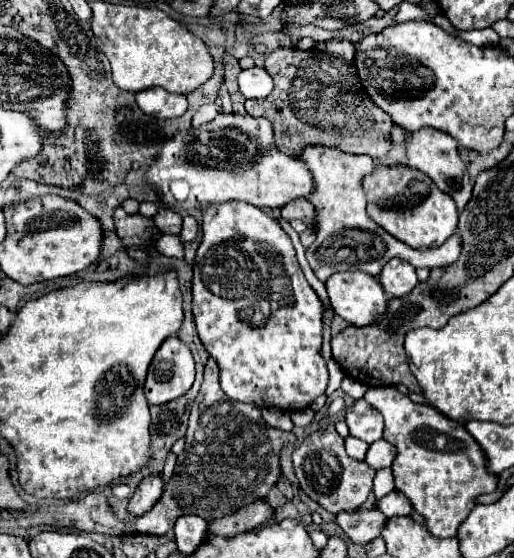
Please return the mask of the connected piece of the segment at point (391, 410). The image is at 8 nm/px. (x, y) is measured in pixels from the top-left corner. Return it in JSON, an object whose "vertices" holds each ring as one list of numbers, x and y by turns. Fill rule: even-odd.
{"vertices":[[373,387,365,401,385,419,383,439,397,449,393,463,395,487,407,495,413,509,423,515,425,529,435,537,455,537,459,525,475,507,475,499,497,489,497,475,485,469,485,455,467,429,439,415,429,405,413,403,395,387]]}

